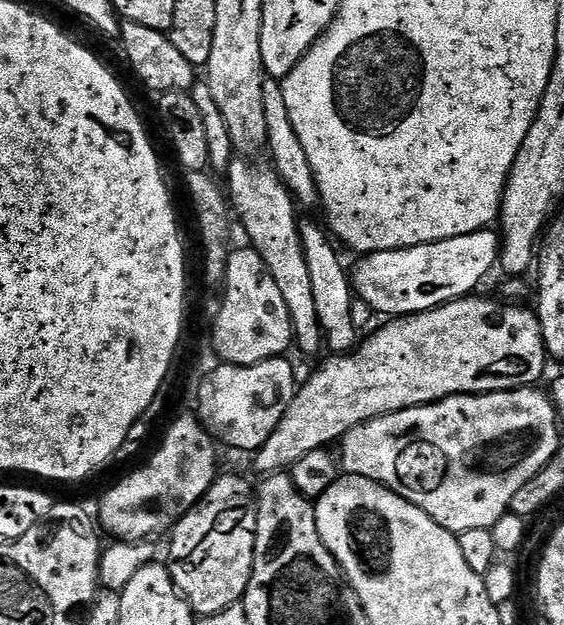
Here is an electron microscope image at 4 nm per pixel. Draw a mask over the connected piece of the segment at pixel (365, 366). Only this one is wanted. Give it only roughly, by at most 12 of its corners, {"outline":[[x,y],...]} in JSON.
{"outline":[[536,314],[390,318],[296,388],[261,473],[381,415],[540,384]]}

